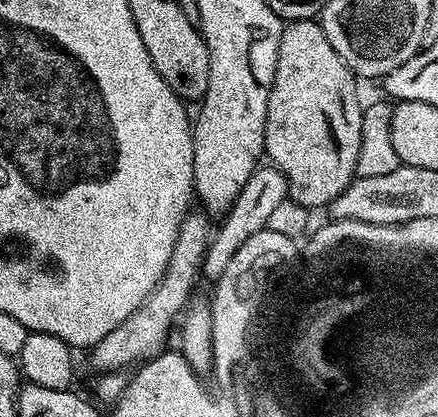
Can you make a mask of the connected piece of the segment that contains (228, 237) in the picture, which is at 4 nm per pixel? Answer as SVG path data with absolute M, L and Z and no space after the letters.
M271 166L257 167L256 171L250 174L242 194L232 203L228 209L224 220L215 229L214 235L209 243L206 254L204 255L204 266L202 269L203 279L208 282L215 280L226 270L226 265L230 263L230 258L238 254L238 249L242 247L242 242L250 238L250 234L258 234L264 228L268 227L270 214L283 202L288 199L288 183L281 172Z

